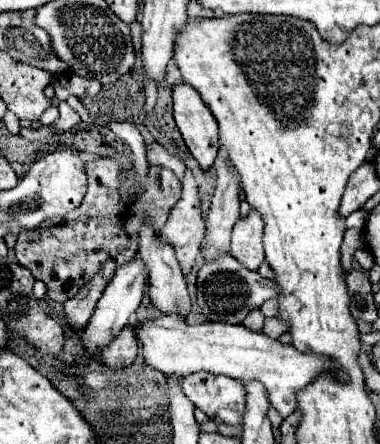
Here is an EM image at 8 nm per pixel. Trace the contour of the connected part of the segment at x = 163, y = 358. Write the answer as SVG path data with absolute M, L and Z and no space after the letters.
M176 313L158 317L156 323L142 323L136 337L142 345L142 357L146 363L164 375L186 377L196 371L210 371L214 375L228 375L232 379L258 379L268 389L270 405L282 419L296 409L294 393L298 389L306 387L324 369L336 367L326 357L294 351L292 345L282 345L280 341L268 339L264 333L254 333L244 325L222 322L186 325Z

